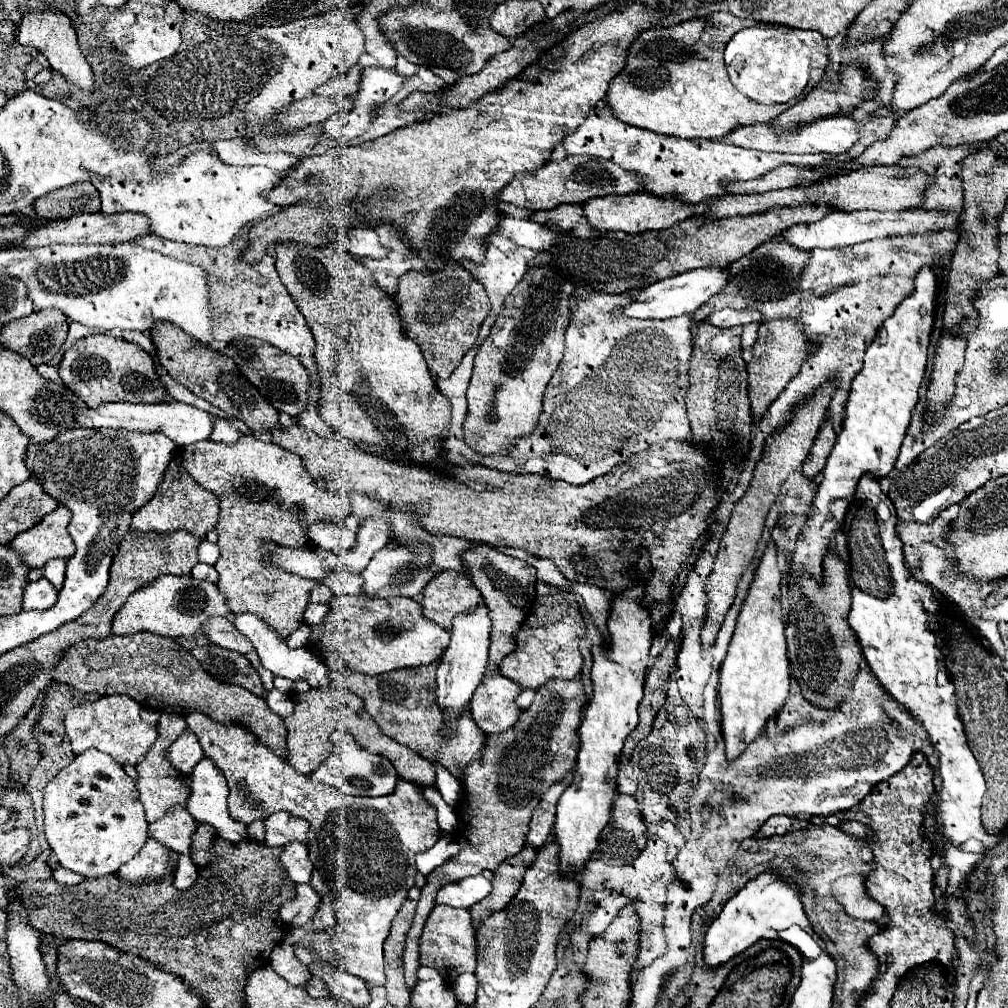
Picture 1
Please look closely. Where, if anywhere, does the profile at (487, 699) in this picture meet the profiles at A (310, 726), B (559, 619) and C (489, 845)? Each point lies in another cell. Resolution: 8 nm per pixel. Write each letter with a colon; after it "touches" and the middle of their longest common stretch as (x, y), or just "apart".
A: apart
B: touches (510, 678)
C: touches (506, 729)

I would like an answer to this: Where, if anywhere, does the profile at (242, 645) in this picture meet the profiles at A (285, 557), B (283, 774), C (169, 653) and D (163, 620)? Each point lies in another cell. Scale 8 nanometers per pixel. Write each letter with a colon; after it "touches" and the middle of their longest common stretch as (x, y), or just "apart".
A: apart
B: apart
C: apart
D: touches (212, 617)

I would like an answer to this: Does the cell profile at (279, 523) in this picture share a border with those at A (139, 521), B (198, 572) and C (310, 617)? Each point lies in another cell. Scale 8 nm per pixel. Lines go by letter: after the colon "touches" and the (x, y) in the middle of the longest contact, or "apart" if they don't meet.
A: touches (201, 486)
B: touches (217, 574)
C: touches (304, 611)

